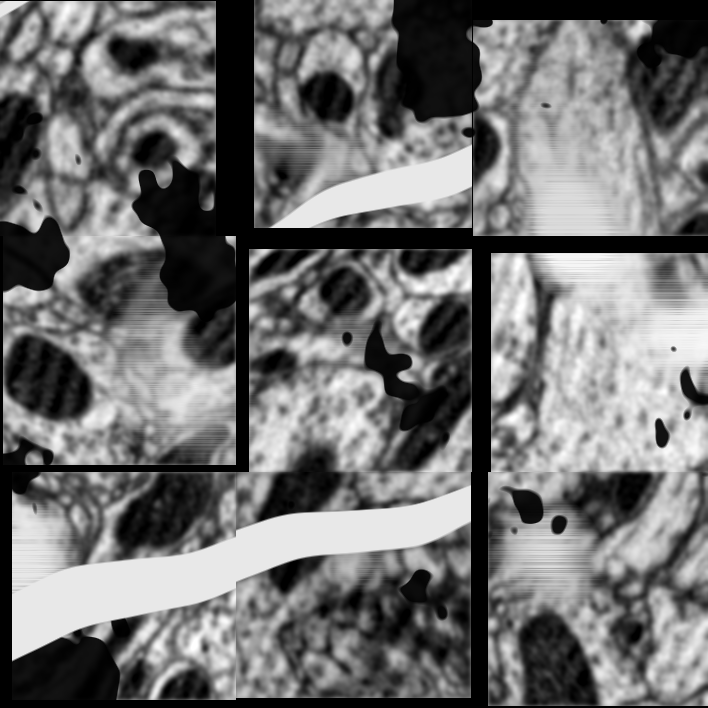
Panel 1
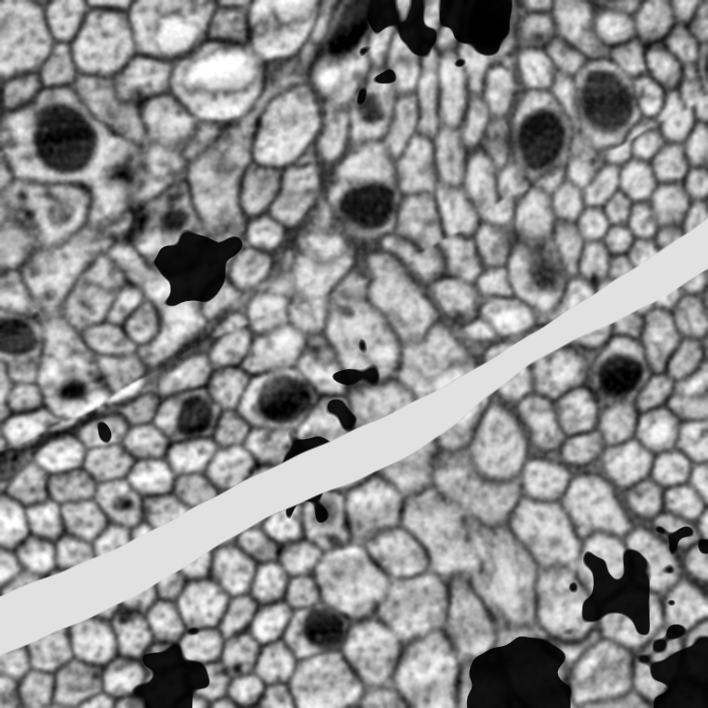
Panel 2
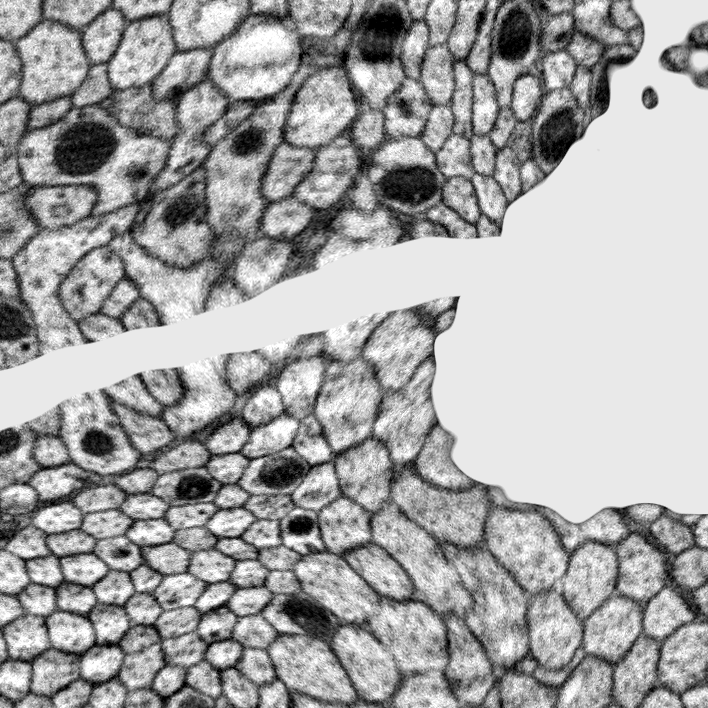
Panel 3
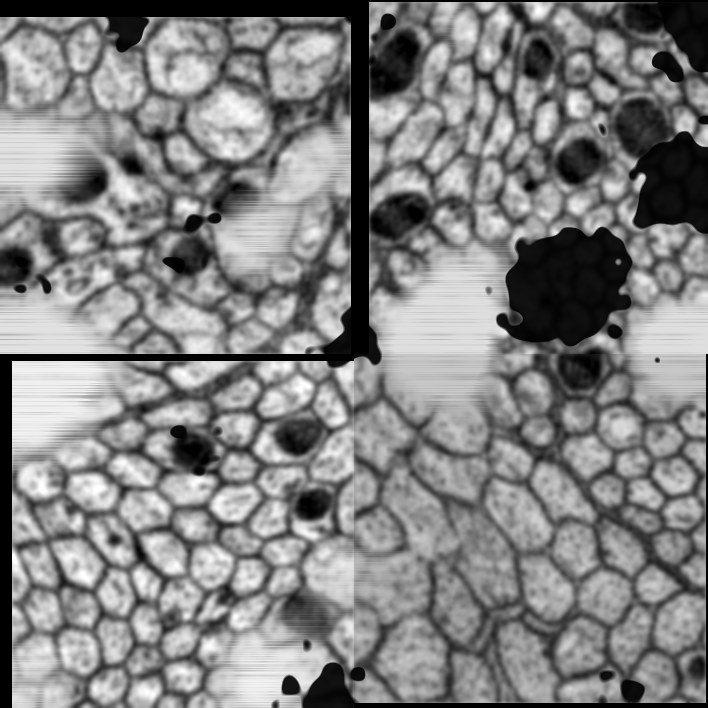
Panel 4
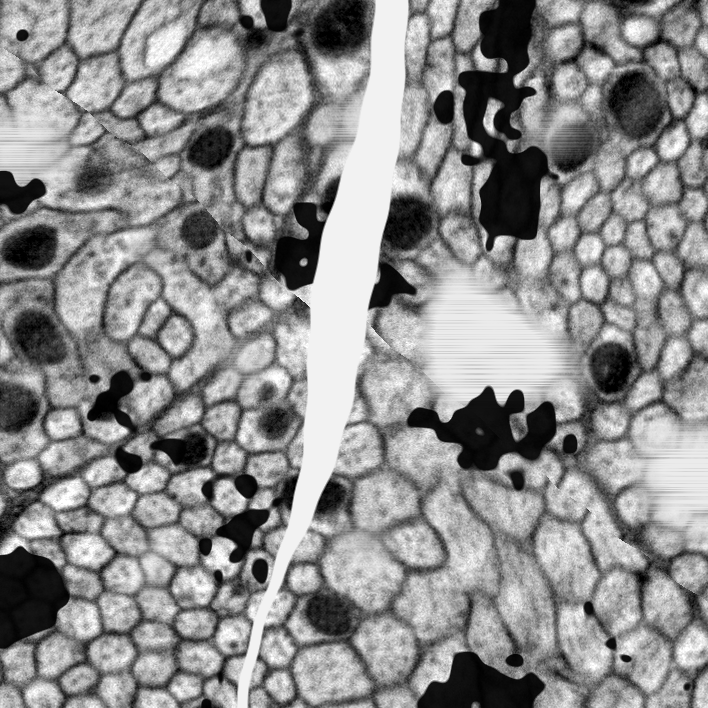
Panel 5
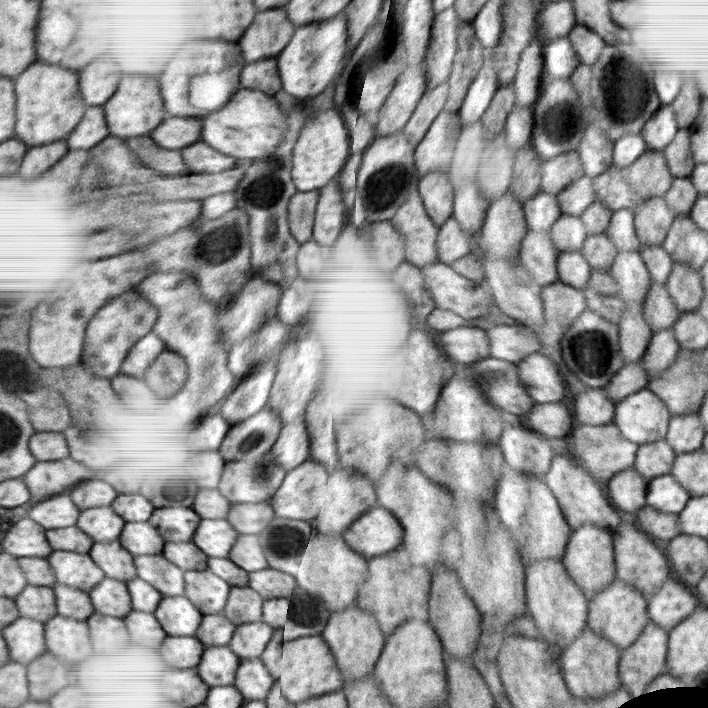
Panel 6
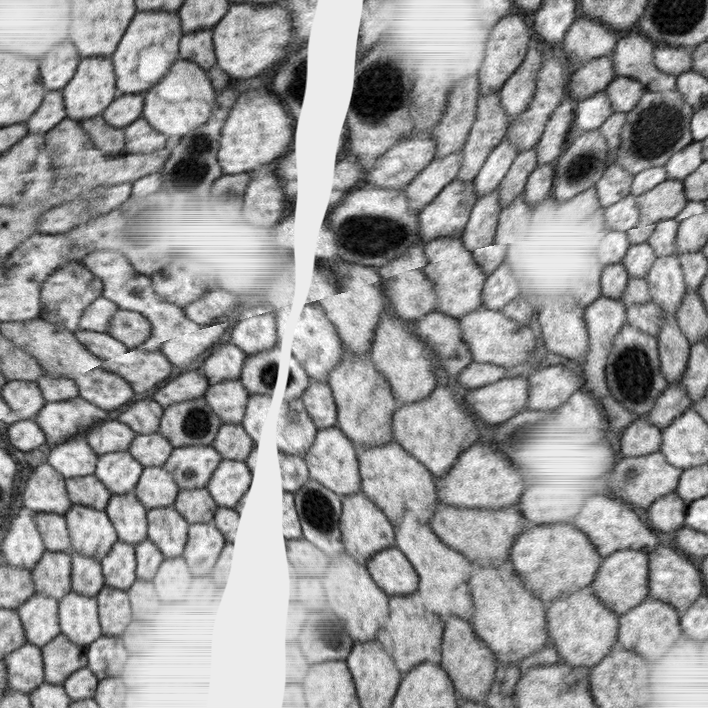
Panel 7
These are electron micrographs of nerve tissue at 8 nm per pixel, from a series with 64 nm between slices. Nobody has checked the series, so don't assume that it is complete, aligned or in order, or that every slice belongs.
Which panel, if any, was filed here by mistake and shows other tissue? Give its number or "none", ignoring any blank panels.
1

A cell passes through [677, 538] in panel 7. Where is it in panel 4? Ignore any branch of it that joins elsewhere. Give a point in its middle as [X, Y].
[648, 523]

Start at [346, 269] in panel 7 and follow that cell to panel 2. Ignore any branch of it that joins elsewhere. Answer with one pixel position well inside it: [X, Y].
[428, 262]

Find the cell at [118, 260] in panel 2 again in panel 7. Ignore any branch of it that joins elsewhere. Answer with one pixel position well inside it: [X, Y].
[130, 290]

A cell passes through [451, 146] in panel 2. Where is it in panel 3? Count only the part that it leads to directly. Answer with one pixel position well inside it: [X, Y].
[484, 150]

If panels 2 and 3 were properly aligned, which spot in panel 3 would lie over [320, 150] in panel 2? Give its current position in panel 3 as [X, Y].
[357, 134]

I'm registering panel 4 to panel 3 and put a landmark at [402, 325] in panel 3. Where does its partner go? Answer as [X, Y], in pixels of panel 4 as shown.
[389, 296]

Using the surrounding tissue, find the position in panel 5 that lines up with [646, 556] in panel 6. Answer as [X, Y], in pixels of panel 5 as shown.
[671, 603]

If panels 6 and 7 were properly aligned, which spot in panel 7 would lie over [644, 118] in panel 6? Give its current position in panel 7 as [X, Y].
[673, 152]

